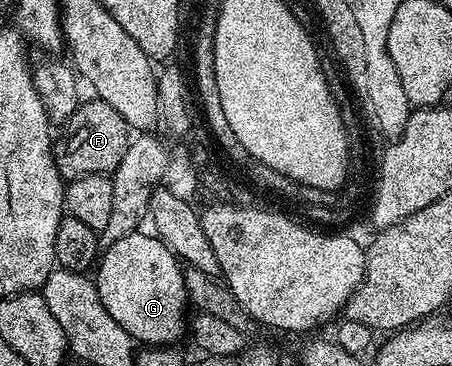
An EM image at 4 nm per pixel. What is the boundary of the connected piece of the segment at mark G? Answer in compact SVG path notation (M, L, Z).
M156 234L120 237L100 256L95 282L104 309L138 344L167 347L187 331L185 272L173 250Z

